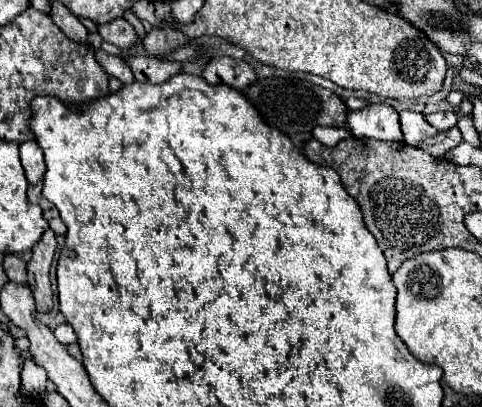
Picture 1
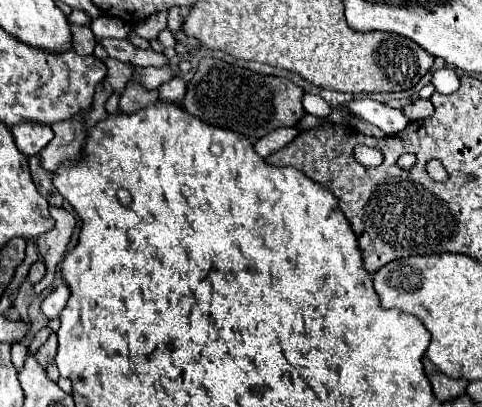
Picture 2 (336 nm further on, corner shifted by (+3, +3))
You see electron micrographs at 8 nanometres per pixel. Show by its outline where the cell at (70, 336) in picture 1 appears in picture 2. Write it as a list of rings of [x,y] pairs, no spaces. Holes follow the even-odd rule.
[[[65,283],[59,285],[59,287],[55,287],[55,289],[43,299],[43,303],[41,303],[41,311],[43,311],[49,319],[59,317],[59,313],[61,313],[61,309],[65,307],[69,295],[71,295],[71,291],[69,291],[69,287],[67,287]]]

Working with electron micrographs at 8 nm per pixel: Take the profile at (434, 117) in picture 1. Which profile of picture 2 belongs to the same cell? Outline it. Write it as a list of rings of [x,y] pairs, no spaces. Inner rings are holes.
[[[417,99],[409,105],[403,107],[403,113],[411,119],[411,121],[417,121],[417,119],[425,119],[425,117],[431,117],[435,111],[431,99]]]

